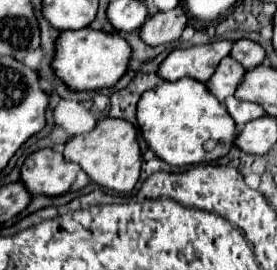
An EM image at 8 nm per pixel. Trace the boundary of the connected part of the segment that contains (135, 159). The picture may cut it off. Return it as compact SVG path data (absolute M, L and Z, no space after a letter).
M113 117L99 119L93 131L69 139L65 143L63 155L65 159L77 163L93 183L99 183L111 191L119 191L119 193L131 191L139 179L141 151L137 143L137 131L133 123L127 123L125 119L113 119Z

